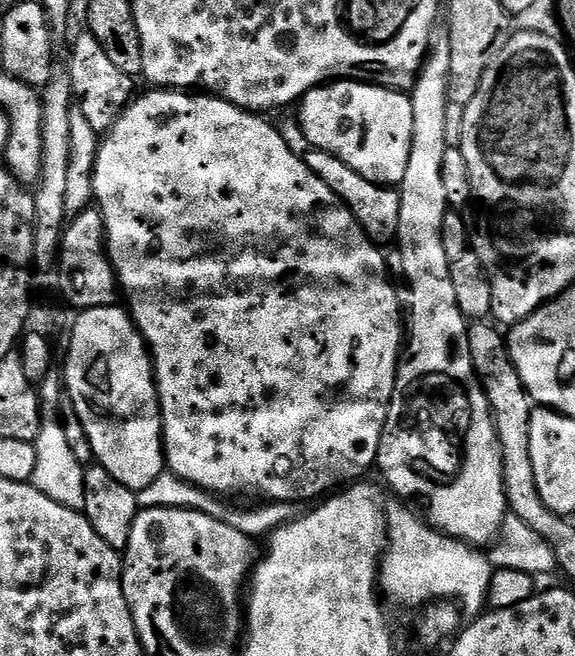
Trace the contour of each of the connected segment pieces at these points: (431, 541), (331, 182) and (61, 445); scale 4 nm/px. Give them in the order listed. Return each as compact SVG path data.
M387 505L388 535L378 560L378 588L400 608L423 609L433 602L455 602L463 615L475 618L485 611L494 571L487 555L460 540L437 532L409 505Z
M309 147L307 151L303 153L303 158L310 166L310 170L314 170L314 174L318 174L318 178L322 178L322 182L326 182L330 190L334 190L336 197L348 207L350 214L360 223L360 228L368 235L369 240L380 246L384 246L387 240L395 241L398 237L400 213L399 191L395 187L375 184L362 178L362 174L350 170L350 166L342 162L342 158L334 158L334 154L326 150Z
M49 374L45 377L38 385L38 395L44 421L34 441L38 454L38 466L34 466L31 483L35 484L39 492L46 494L46 498L75 512L83 512L86 506L85 465L80 464L78 458L74 458L74 453L70 451L70 445L66 442L66 430L62 430L60 421L57 419L62 403L61 377L56 374Z

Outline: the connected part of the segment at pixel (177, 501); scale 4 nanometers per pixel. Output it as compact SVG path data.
M167 470L158 478L154 478L154 482L150 482L150 486L146 486L146 490L137 492L136 501L138 501L141 508L189 508L195 512L206 514L218 522L224 522L226 526L232 526L234 530L253 538L259 538L259 536L267 538L277 528L281 528L283 524L288 524L290 521L297 519L298 516L296 504L268 502L263 505L265 508L231 508L228 502L223 499L217 498L201 488L195 488L192 484L185 483L184 480L180 480Z

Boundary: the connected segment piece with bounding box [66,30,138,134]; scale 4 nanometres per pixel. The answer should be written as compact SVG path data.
M87 30L81 32L81 36L72 44L72 57L68 60L66 71L72 79L75 107L81 108L86 114L86 122L90 122L96 132L103 134L111 130L112 123L132 103L138 92L137 81L113 65L112 59L99 45L98 38Z

